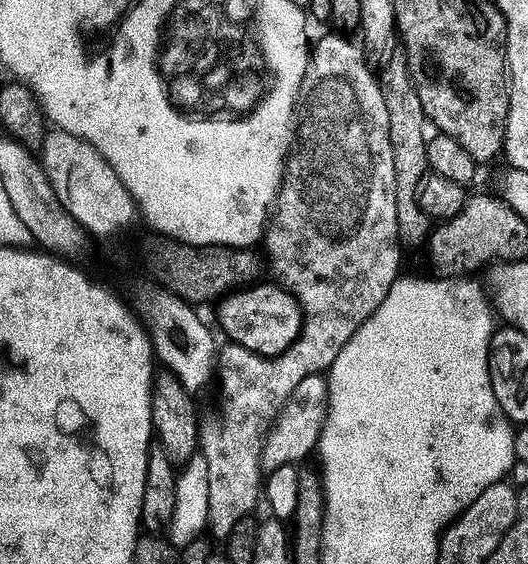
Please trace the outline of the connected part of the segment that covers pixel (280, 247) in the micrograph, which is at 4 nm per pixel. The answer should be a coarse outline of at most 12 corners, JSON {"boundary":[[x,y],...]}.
{"boundary":[[325,36],[263,252],[305,314],[283,354],[220,349],[200,429],[208,531],[263,500],[304,379],[402,279],[391,117]]}

